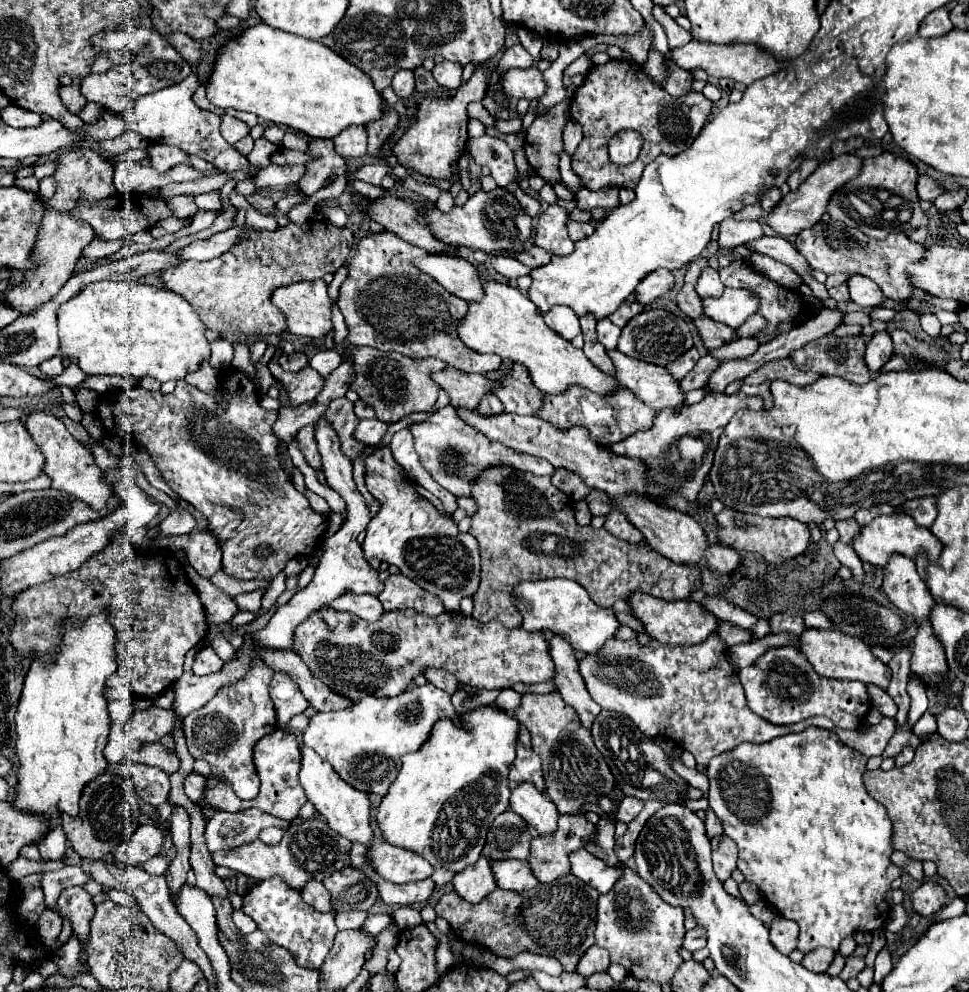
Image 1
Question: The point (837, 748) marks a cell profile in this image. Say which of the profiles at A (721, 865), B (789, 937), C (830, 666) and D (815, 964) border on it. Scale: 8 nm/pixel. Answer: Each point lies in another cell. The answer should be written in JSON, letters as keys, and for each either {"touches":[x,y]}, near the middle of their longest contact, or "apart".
{"A":{"touches":[735,846]},"B":{"touches":[796,923]},"C":"apart","D":{"touches":[821,946]}}

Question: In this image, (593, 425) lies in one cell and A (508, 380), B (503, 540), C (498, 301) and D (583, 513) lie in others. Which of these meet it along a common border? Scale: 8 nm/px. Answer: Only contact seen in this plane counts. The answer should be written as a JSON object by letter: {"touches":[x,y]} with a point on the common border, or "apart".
{"A":{"touches":[541,404]},"B":"apart","C":{"touches":[585,388]},"D":"apart"}

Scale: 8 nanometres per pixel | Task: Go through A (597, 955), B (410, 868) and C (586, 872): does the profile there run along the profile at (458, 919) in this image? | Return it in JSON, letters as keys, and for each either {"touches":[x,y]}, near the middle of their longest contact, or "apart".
{"A":{"touches":[581,957]},"B":"apart","C":{"touches":[591,887]}}

